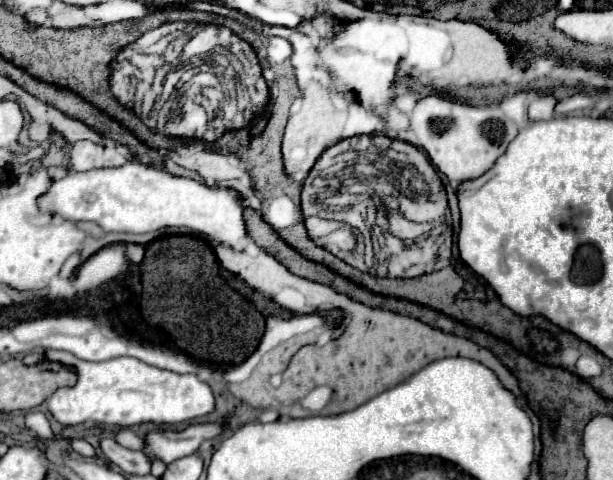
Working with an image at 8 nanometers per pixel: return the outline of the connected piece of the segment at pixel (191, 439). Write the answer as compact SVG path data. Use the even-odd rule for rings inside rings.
M202 423L202 425L190 425L184 431L156 431L148 435L144 453L152 461L160 457L164 463L172 463L180 457L196 453L202 441L214 439L216 435L222 433L222 429L224 425L220 423Z

